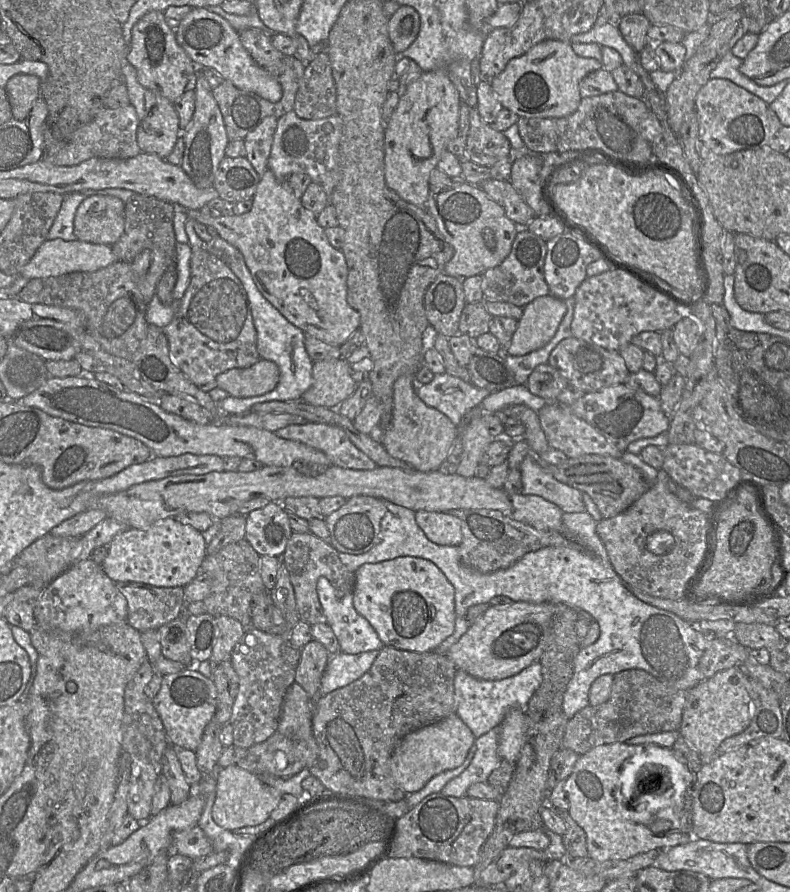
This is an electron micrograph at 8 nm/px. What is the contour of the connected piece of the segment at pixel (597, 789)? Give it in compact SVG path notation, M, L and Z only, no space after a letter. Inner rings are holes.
M678 734L672 748L664 748L655 744L630 745L625 742L615 742L593 747L580 755L571 774L565 780L564 790L569 800L568 812L570 816L585 831L588 856L598 861L623 860L653 849L668 849L691 842L695 838L693 835L693 804L696 781L698 780L698 773L704 765L704 761L706 759L689 745L680 734ZM648 779L654 780L655 789L648 788Z

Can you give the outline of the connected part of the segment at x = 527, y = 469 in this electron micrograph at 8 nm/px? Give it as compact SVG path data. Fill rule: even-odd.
M528 454L520 464L522 479L521 493L524 495L538 495L545 500L557 505L564 513L560 532L571 541L571 547L548 546L536 551L526 553L521 559L510 567L491 573L481 573L464 566L459 559L458 546L440 545L430 541L415 520L415 511L385 501L387 511L382 517L378 542L367 552L350 554L339 552L341 562L351 571L356 571L365 563L378 563L399 556L417 556L432 561L446 576L454 587L455 628L454 632L446 638L434 651L446 653L460 637L468 630L469 624L465 614L470 606L488 603L494 596L506 596L513 602L531 603L563 603L574 609L583 610L590 614L598 623L599 638L591 645L581 647L574 660L573 675L565 689L562 701L562 710L567 719L571 719L578 711L589 705L589 691L596 678L605 674L616 674L624 670L642 669L660 682L676 689L688 691L700 683L702 676L698 670L698 662L709 643L715 637L724 635L710 635L702 633L692 625L675 614L656 608L637 599L621 581L613 570L607 551L596 533L597 522L585 511L582 492L555 479L540 465L540 460L533 454Z

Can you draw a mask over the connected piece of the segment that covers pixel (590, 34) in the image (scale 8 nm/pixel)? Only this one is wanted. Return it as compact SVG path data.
M615 22L595 23L590 30L574 35L569 42L571 44L596 43L600 46L613 48L621 55L623 64L639 77L646 90L656 88L649 72L640 64L638 53L625 41Z

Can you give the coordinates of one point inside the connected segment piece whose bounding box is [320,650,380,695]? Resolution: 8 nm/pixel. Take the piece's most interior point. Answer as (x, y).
(342, 669)

